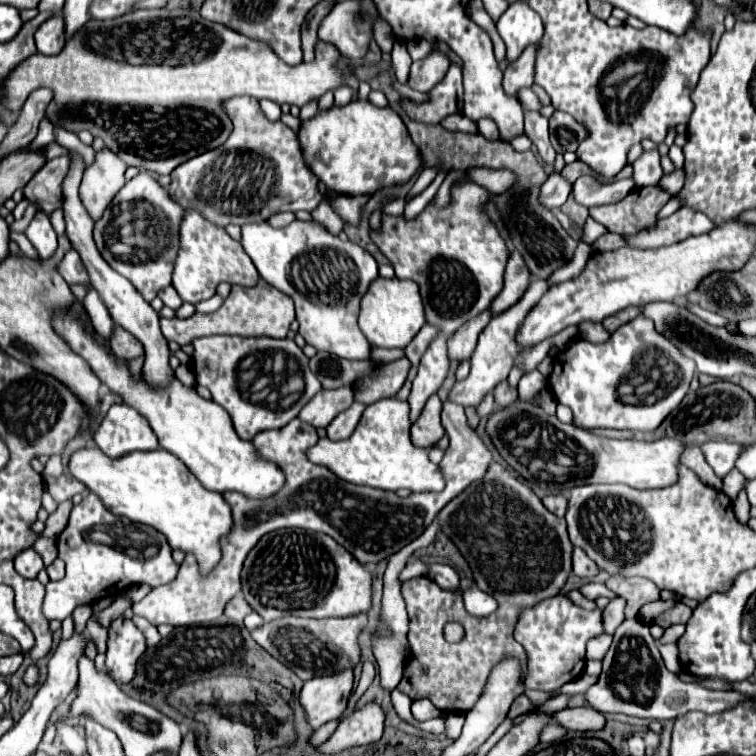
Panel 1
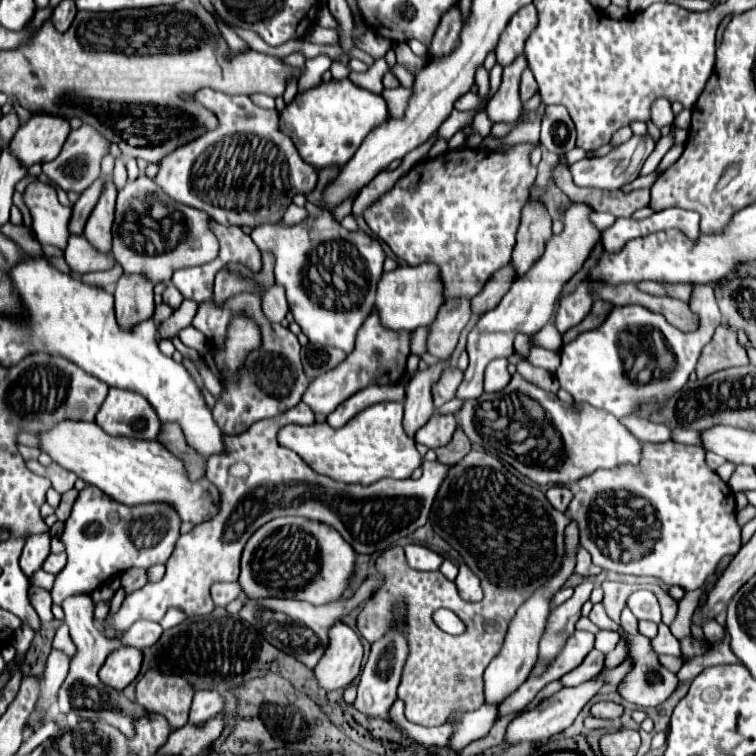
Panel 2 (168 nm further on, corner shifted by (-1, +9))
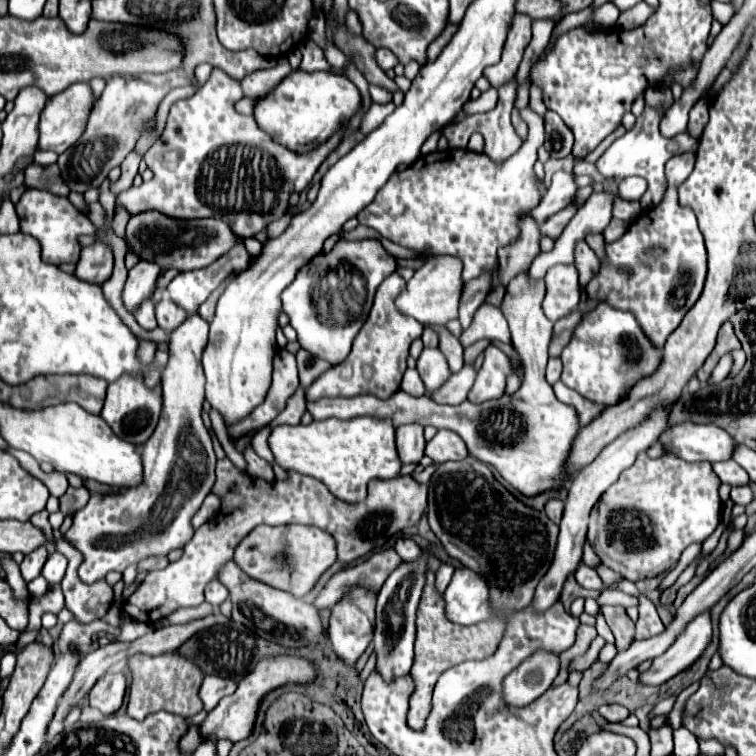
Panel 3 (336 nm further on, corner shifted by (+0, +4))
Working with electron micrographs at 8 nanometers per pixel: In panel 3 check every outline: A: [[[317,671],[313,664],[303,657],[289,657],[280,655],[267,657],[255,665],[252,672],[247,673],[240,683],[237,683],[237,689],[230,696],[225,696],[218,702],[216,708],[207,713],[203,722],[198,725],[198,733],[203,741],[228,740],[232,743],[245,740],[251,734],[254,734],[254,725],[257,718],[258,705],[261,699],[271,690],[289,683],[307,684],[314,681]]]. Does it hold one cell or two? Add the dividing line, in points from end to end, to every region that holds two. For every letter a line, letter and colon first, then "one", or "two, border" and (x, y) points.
A: one

